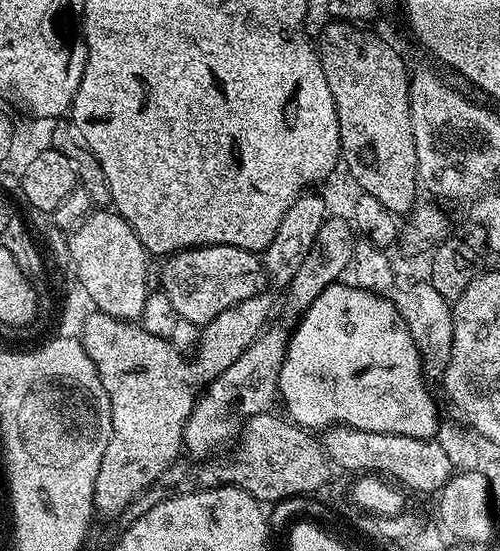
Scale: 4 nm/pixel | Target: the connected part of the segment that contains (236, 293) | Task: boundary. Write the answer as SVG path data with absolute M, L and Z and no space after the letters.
M238 246L189 247L175 251L163 260L160 289L170 301L177 317L203 327L224 309L232 308L261 290L264 283L259 256Z

